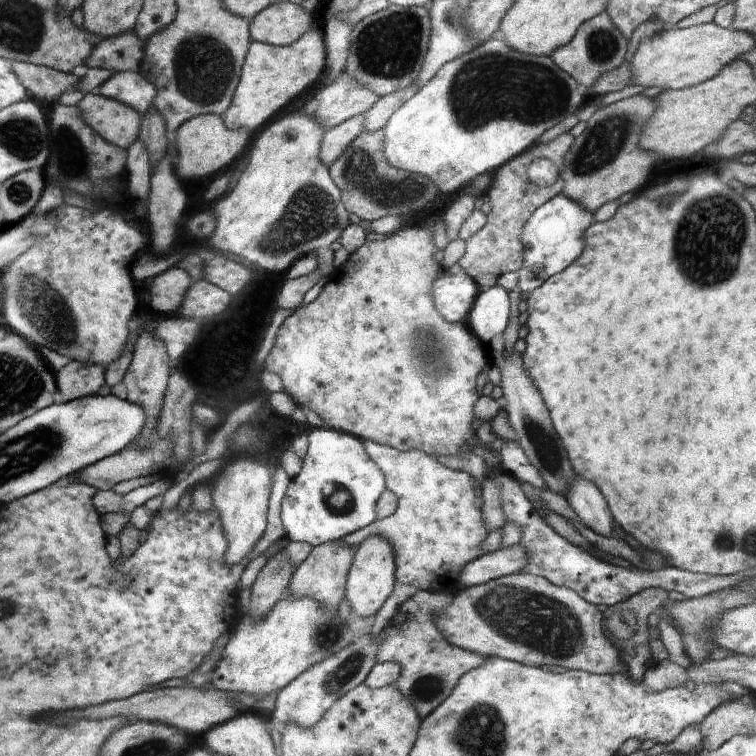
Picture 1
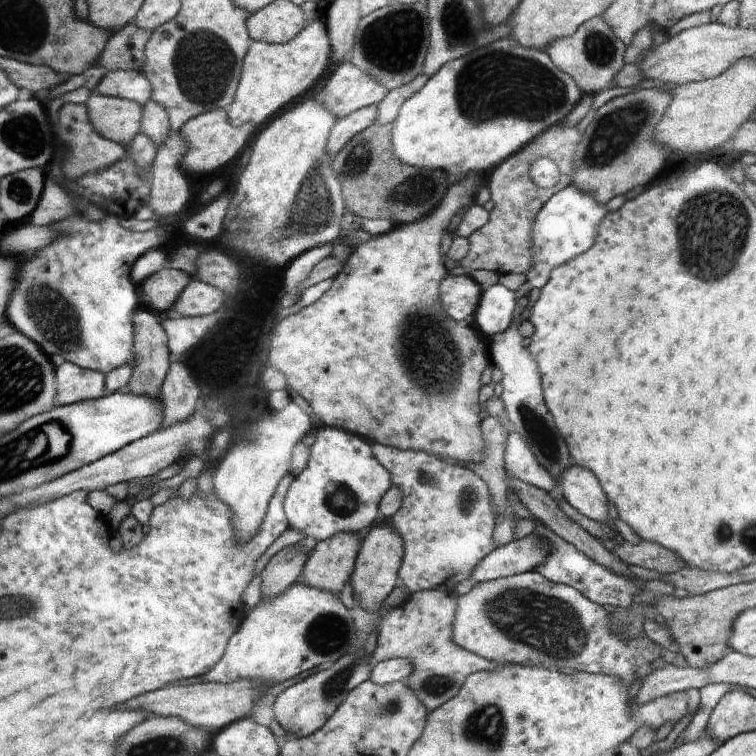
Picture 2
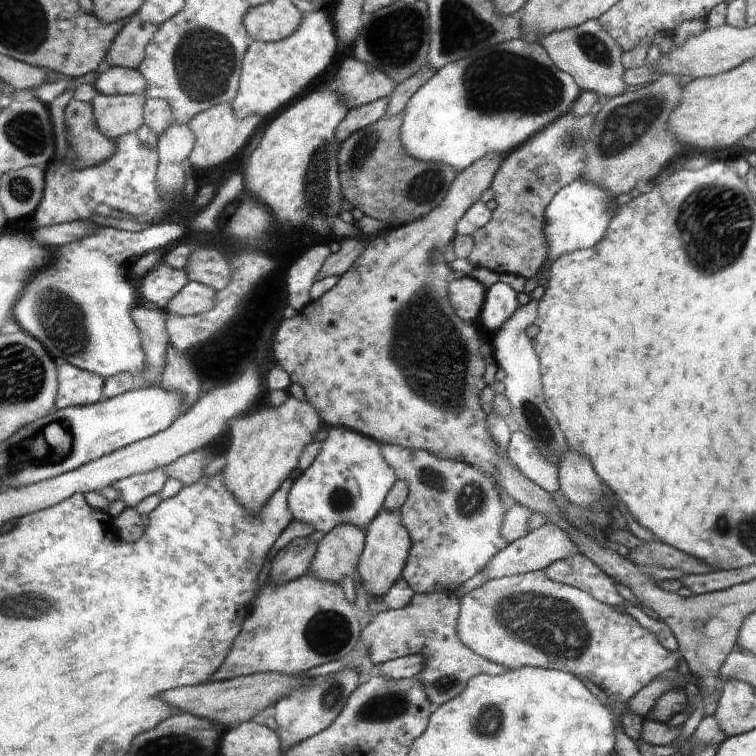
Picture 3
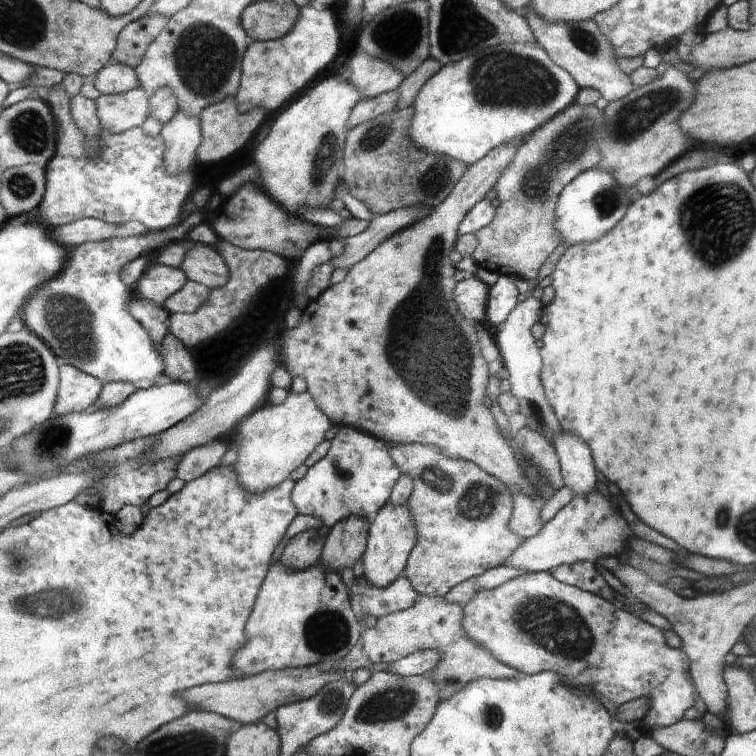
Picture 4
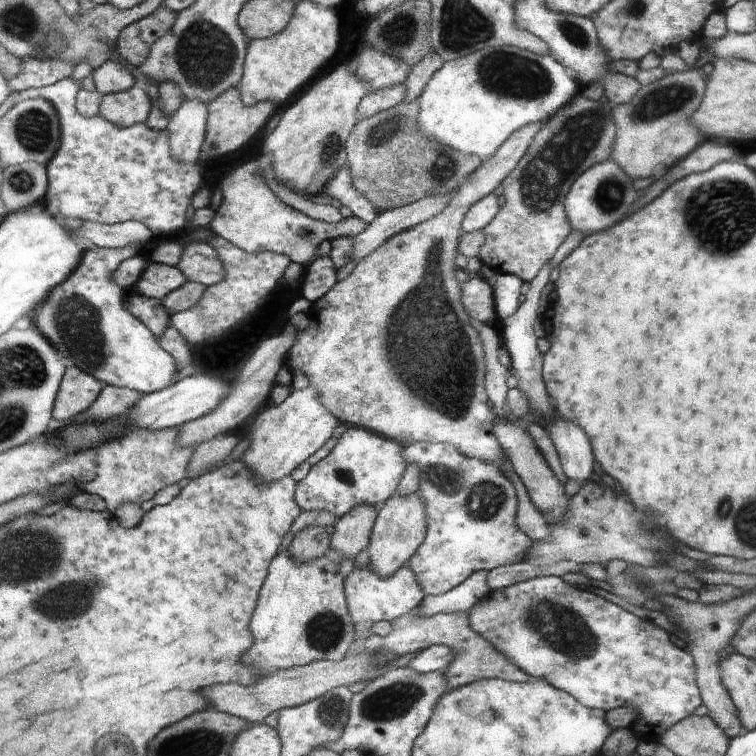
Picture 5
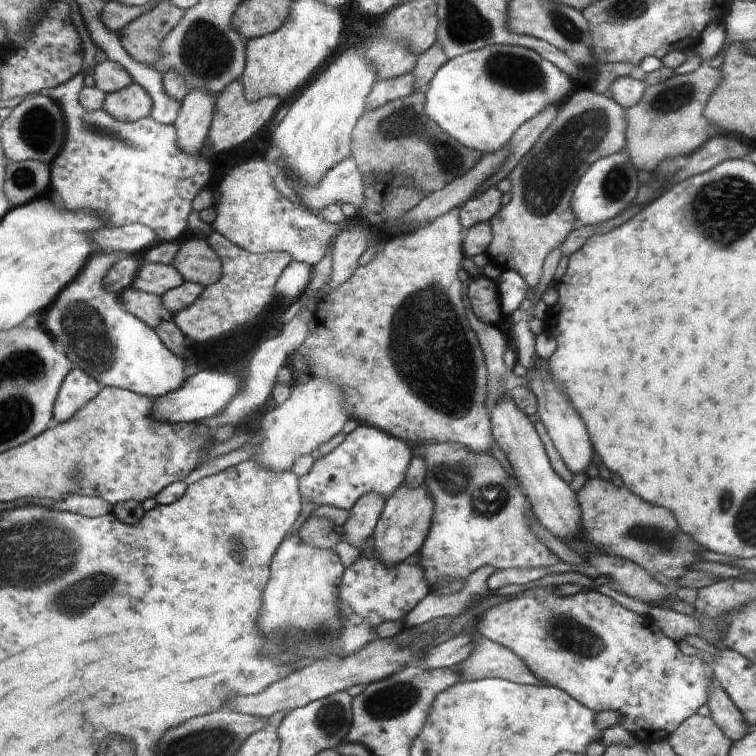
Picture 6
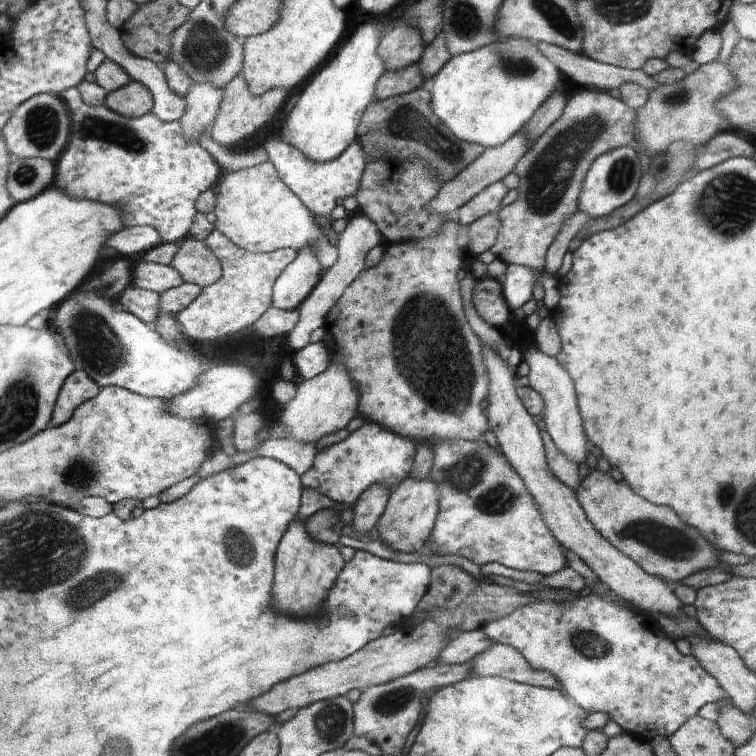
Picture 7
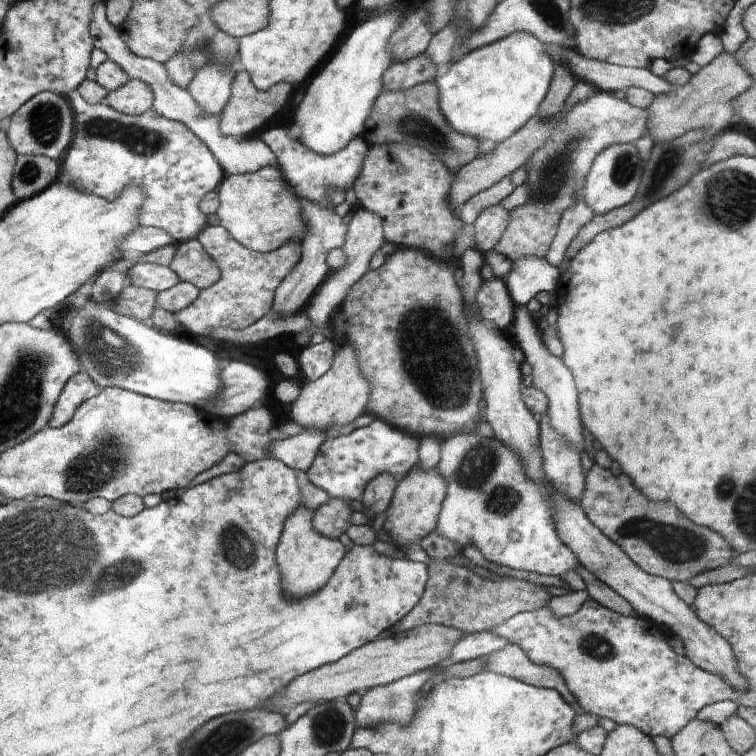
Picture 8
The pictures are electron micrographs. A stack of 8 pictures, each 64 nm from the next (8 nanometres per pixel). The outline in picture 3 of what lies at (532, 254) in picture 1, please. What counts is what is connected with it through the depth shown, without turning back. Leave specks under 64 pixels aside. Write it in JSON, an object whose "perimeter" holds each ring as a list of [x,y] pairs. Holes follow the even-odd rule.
{"perimeter":[[[578,178],[561,188],[550,206],[546,209],[546,238],[550,240],[548,246],[548,262],[552,264],[556,258],[573,253],[574,250],[590,248],[604,238],[608,222],[619,213],[621,205],[617,202],[618,195],[609,187],[602,186],[594,180]]]}

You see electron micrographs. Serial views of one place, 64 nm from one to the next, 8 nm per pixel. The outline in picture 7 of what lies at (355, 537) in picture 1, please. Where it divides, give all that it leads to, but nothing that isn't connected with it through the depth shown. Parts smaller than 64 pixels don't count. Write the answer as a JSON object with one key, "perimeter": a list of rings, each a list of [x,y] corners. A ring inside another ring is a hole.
{"perimeter":[[[453,439],[434,443],[434,464],[428,477],[441,488],[441,500],[440,514],[428,540],[433,548],[428,547],[426,551],[462,556],[480,566],[498,562],[510,569],[534,571],[546,576],[569,566],[569,555],[545,522],[541,507],[525,480],[504,454],[497,452],[484,439],[478,442]]]}

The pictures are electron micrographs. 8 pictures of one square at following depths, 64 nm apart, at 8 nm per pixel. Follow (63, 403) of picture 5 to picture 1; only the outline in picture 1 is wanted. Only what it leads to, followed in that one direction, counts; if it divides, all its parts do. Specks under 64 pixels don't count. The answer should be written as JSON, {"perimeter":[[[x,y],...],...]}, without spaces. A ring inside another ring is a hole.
{"perimeter":[[[71,361],[58,372],[58,391],[62,394],[64,403],[68,400],[96,396],[106,392],[105,368]]]}

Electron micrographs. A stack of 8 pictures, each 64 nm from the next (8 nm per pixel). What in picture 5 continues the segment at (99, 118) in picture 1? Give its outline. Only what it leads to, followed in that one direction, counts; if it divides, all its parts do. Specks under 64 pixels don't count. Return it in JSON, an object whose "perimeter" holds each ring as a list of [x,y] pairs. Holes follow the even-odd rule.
{"perimeter":[[[144,82],[120,93],[101,95],[99,114],[114,126],[128,126],[147,122],[153,103]]]}

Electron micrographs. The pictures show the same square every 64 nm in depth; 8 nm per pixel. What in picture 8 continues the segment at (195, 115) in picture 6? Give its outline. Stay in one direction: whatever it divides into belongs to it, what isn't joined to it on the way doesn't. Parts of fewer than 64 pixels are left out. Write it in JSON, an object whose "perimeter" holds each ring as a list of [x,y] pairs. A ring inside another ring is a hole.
{"perimeter":[[[216,60],[206,62],[206,66],[198,70],[187,90],[204,114],[208,116],[221,114],[230,100],[232,82],[236,73],[232,65],[224,68],[222,64],[216,64]]]}

